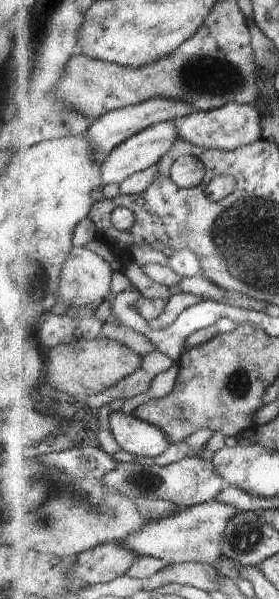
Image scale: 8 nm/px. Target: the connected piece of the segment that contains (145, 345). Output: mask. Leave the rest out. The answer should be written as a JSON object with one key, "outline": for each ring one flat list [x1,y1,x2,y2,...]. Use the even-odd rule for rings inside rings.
{"outline":[[113,315,103,323,104,331,102,337,110,340,120,341,129,349,134,349,138,354,146,356,157,350,156,343,151,336,138,332,136,329,125,325]]}

